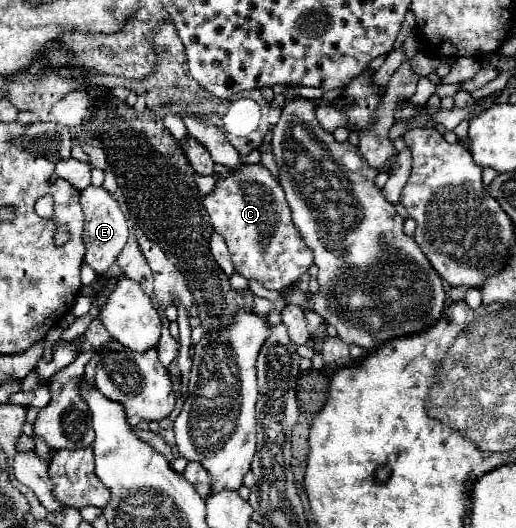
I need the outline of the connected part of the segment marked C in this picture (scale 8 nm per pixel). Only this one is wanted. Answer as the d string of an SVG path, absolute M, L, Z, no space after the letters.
M242 165L230 177L218 177L212 195L204 197L206 211L232 255L234 271L246 279L256 279L264 287L282 291L290 287L312 265L312 251L296 231L284 191L264 165Z

